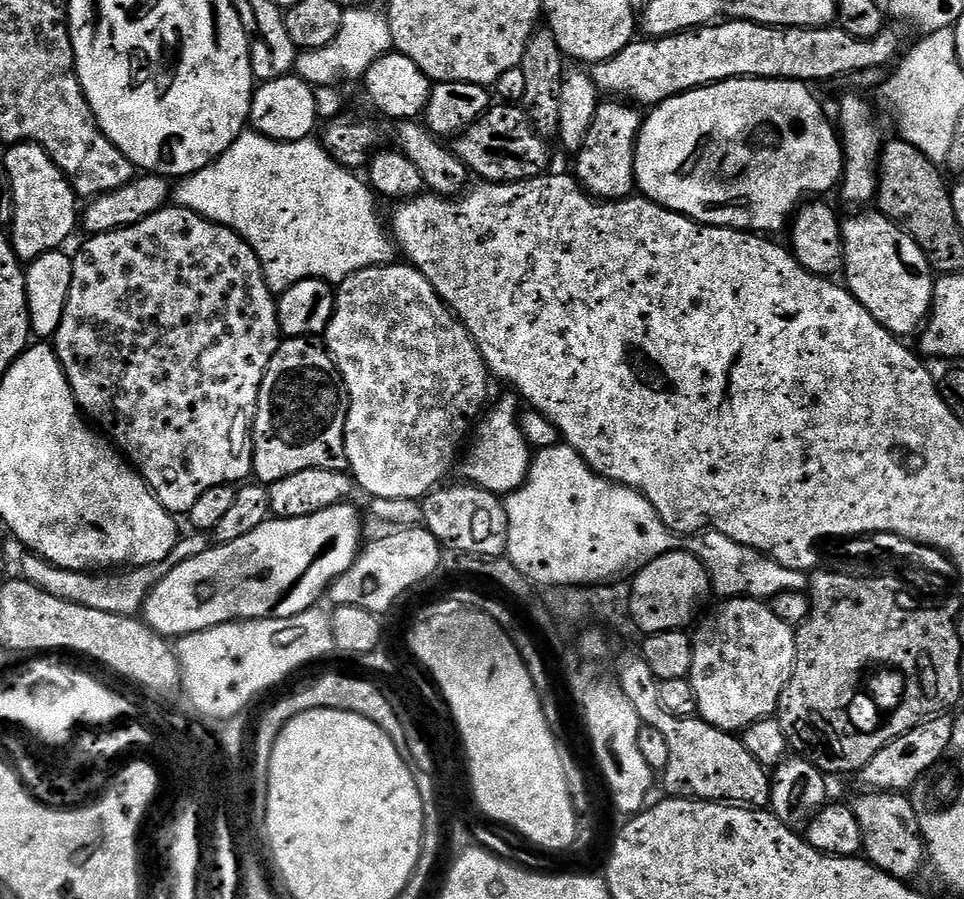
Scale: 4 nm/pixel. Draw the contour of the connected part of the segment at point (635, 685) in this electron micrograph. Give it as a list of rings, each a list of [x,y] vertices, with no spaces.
[[[643,655],[628,656],[618,677],[620,692],[626,694],[630,706],[638,710],[641,725],[658,730],[670,746],[670,762],[662,773],[664,788],[669,797],[681,800],[710,800],[727,802],[732,806],[751,806],[764,810],[772,802],[772,781],[769,773],[750,754],[743,739],[723,732],[696,716],[678,718],[670,714],[660,701],[660,681],[646,666]]]

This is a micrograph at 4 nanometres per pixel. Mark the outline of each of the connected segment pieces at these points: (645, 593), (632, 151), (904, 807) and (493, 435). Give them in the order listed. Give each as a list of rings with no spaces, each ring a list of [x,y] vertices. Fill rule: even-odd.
[[[679,550],[660,555],[648,563],[633,577],[631,585],[631,614],[645,635],[689,627],[696,612],[713,595],[712,580],[704,563],[697,556]]]
[[[601,102],[599,104],[585,144],[574,156],[575,179],[589,196],[601,202],[627,200],[637,191],[636,143],[640,137],[640,127],[643,125],[644,116],[641,109],[631,103]]]
[[[864,790],[861,796],[850,800],[854,818],[858,818],[858,826],[862,826],[862,852],[868,863],[890,874],[895,880],[905,882],[911,881],[911,876],[918,875],[920,867],[926,864],[924,836],[920,832],[921,813],[916,812],[908,798],[907,795],[895,792]]]
[[[515,395],[512,396],[504,396],[496,405],[495,403],[491,405],[492,413],[490,413],[490,408],[475,429],[474,439],[471,441],[472,449],[470,449],[470,444],[458,464],[458,472],[460,468],[461,474],[464,475],[461,477],[467,483],[474,484],[478,488],[485,488],[487,492],[507,494],[518,490],[523,486],[532,465],[534,452],[526,442],[524,431],[520,429],[522,404]]]

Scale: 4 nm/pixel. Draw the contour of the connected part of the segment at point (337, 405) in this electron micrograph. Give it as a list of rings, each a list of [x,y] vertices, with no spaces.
[[[288,338],[281,343],[280,349],[274,354],[266,374],[262,378],[260,387],[260,397],[256,403],[256,421],[252,423],[252,471],[255,479],[259,483],[267,486],[286,478],[290,474],[298,474],[298,470],[334,470],[335,472],[348,472],[348,459],[344,449],[344,435],[346,434],[346,422],[348,421],[348,397],[344,390],[344,380],[340,377],[340,372],[336,368],[336,363],[328,355],[319,343],[313,342],[308,338]]]

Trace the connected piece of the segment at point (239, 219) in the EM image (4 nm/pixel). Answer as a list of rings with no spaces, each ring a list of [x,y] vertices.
[[[245,130],[213,164],[192,173],[192,193],[178,200],[178,204],[240,235],[254,250],[273,294],[303,280],[326,280],[339,286],[350,274],[391,264],[398,256],[389,225],[380,221],[376,193],[356,176],[359,175],[353,169],[342,167],[319,139],[271,140]]]

